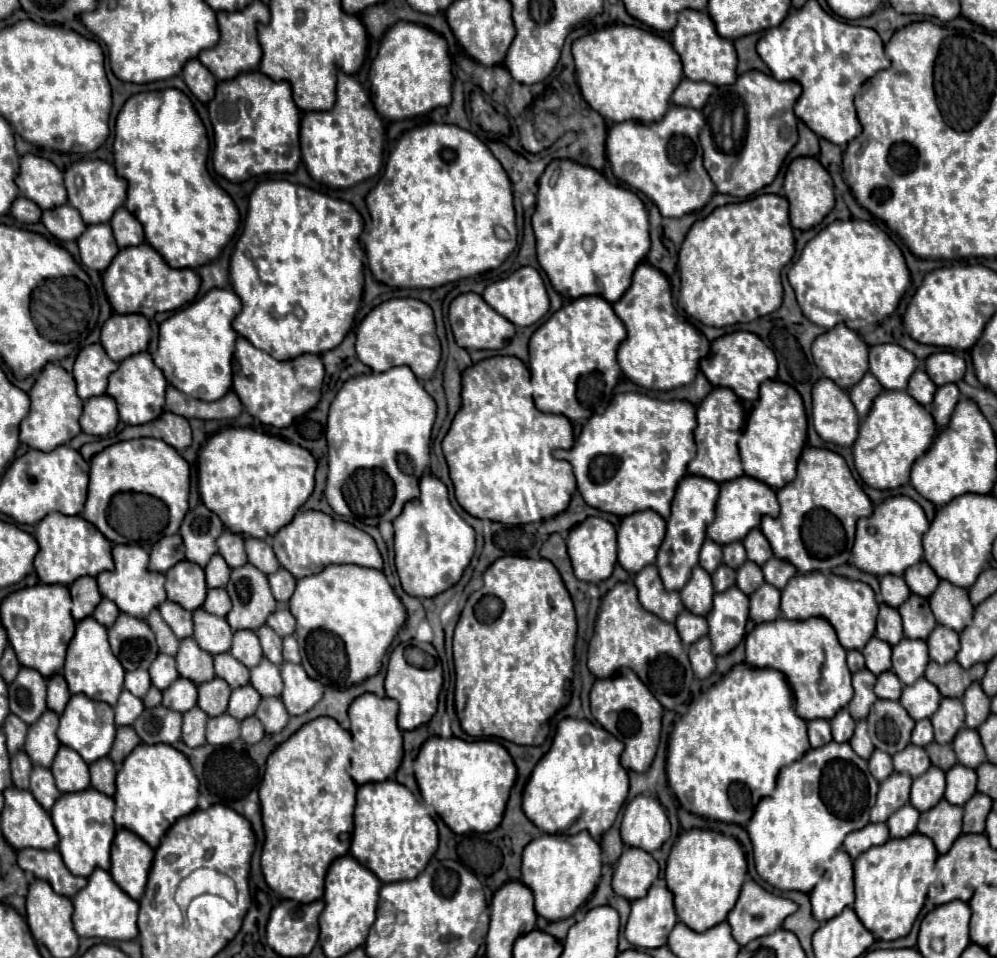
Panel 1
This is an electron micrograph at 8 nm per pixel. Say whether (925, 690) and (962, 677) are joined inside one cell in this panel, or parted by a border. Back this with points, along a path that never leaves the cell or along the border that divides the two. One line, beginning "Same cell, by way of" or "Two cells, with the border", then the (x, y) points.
Two cells, with the border (924, 676), (929, 681), (932, 681), (933, 685), (937, 686), (937, 689), (939, 689), (939, 693), (941, 693), (942, 697)

